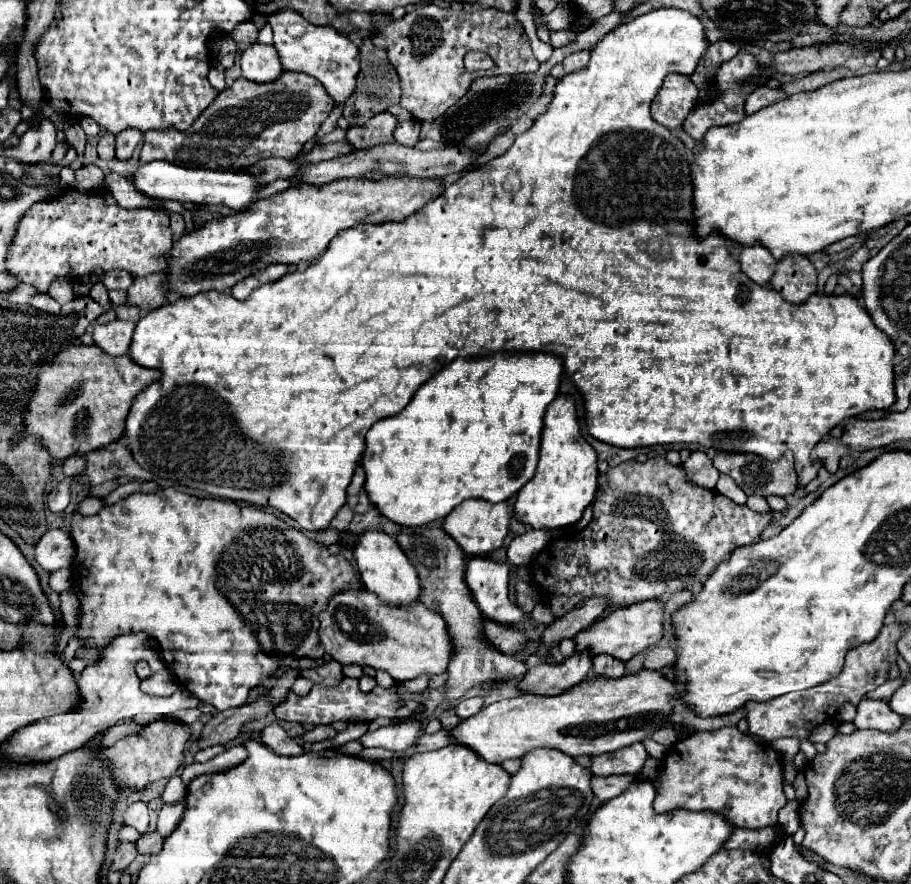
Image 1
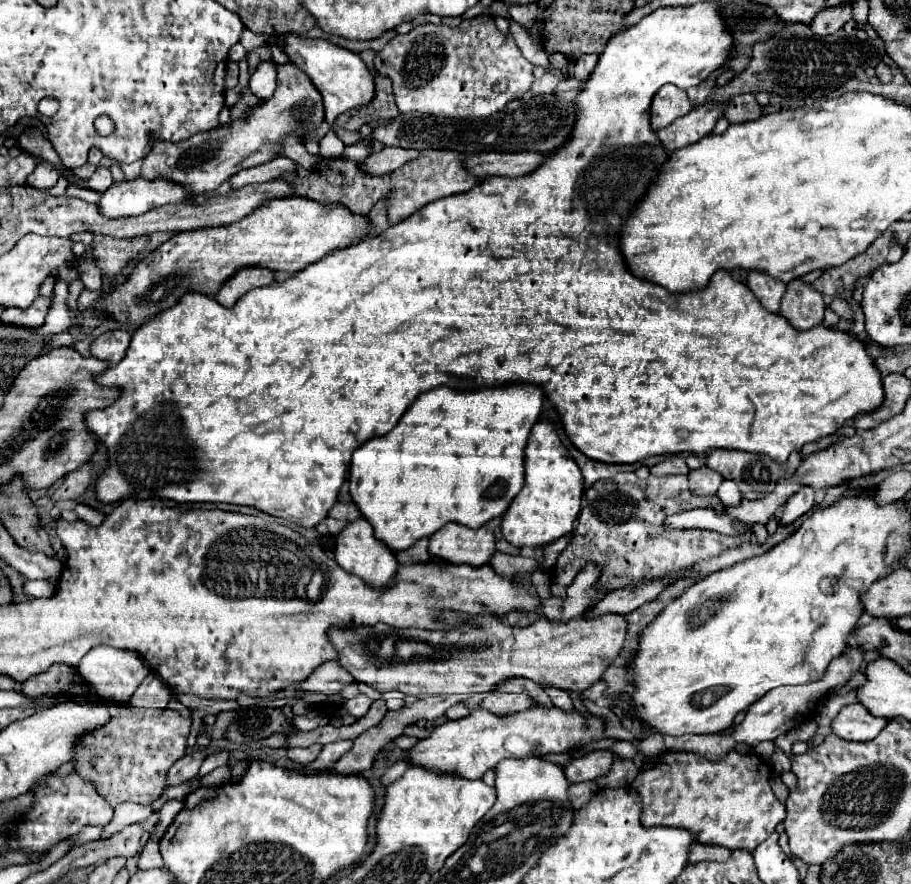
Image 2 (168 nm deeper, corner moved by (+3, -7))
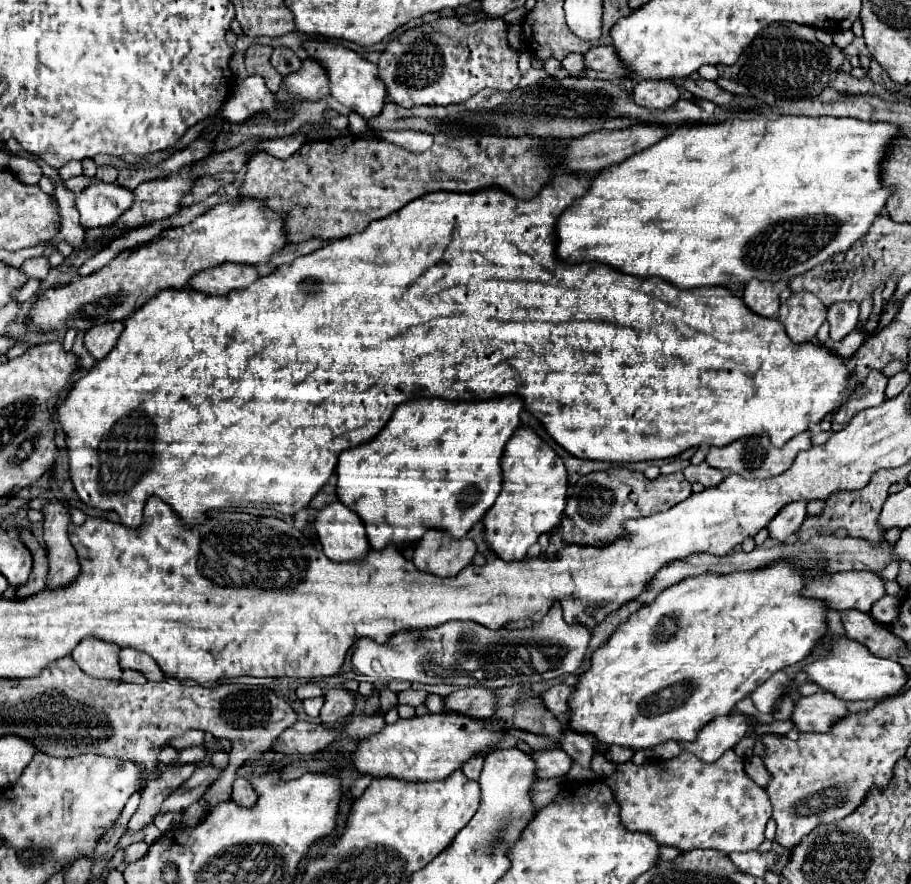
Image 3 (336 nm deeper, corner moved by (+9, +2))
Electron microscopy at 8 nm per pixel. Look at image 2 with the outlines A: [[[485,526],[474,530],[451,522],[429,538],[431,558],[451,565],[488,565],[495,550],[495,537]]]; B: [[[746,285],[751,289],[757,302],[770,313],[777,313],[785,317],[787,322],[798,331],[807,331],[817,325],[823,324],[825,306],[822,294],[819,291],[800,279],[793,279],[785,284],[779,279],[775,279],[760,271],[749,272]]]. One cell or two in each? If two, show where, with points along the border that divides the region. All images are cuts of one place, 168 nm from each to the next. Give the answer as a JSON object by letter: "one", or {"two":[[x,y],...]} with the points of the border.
{"A":"one","B":{"two":[[787,284],[780,300],[778,313]]}}

